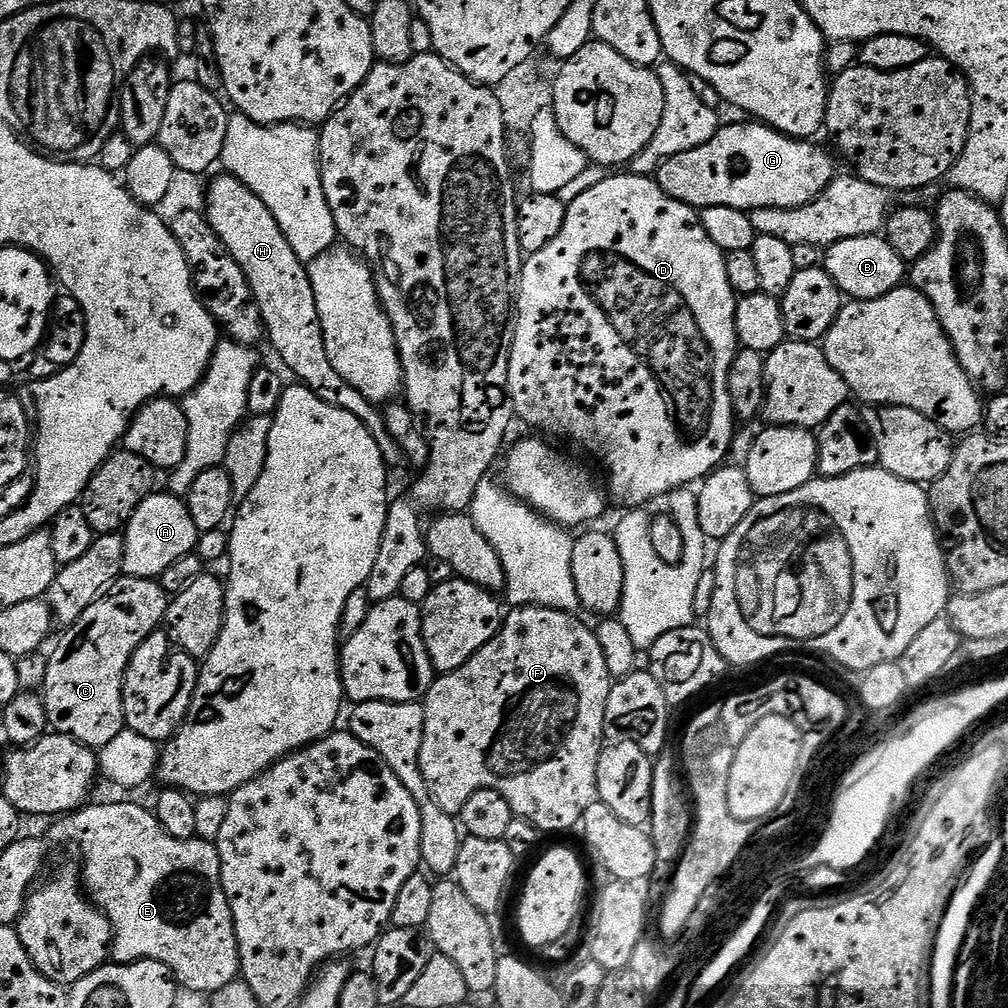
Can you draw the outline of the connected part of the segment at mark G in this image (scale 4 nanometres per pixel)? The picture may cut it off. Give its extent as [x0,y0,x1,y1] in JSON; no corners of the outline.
[654,122,838,214]

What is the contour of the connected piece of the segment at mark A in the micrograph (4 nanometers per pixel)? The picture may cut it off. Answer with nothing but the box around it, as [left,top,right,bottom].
[123,491,198,580]

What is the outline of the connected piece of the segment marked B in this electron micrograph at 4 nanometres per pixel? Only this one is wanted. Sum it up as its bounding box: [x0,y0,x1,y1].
[822,235,906,300]

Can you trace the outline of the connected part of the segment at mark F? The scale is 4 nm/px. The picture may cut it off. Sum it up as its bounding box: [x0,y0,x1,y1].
[420,604,614,833]

